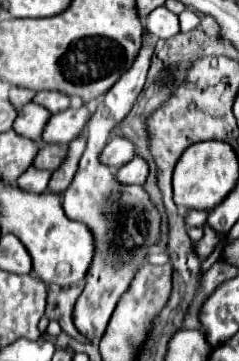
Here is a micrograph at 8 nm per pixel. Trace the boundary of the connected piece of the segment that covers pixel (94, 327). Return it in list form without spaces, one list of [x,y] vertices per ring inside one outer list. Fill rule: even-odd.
[[[145,32],[143,50],[139,52],[139,58],[135,58],[131,70],[123,74],[123,78],[119,78],[119,82],[105,94],[103,104],[99,104],[99,108],[91,116],[91,122],[87,126],[87,148],[79,160],[77,174],[69,184],[69,190],[65,190],[63,194],[65,214],[69,218],[75,218],[77,222],[83,222],[91,230],[95,244],[95,256],[85,274],[85,290],[81,292],[73,312],[77,330],[85,332],[89,340],[103,336],[119,298],[131,286],[135,272],[147,262],[149,248],[157,246],[161,240],[161,214],[151,202],[145,188],[119,182],[115,172],[99,162],[99,154],[107,146],[111,130],[121,124],[121,120],[131,112],[139,92],[143,90],[153,50],[147,40],[149,32]]]

